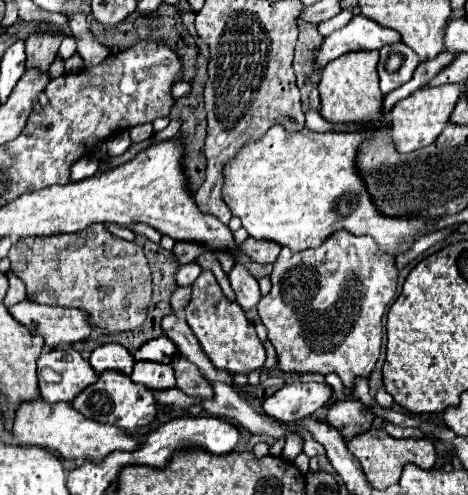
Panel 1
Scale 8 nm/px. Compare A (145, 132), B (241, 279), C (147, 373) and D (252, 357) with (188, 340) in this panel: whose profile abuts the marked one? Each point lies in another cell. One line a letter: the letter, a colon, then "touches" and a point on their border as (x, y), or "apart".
A: apart
B: apart
C: apart
D: touches (201, 347)

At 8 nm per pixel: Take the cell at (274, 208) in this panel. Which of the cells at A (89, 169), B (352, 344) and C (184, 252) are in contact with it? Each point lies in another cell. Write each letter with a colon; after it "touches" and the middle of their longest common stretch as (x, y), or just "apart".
A: apart
B: touches (337, 231)
C: apart

